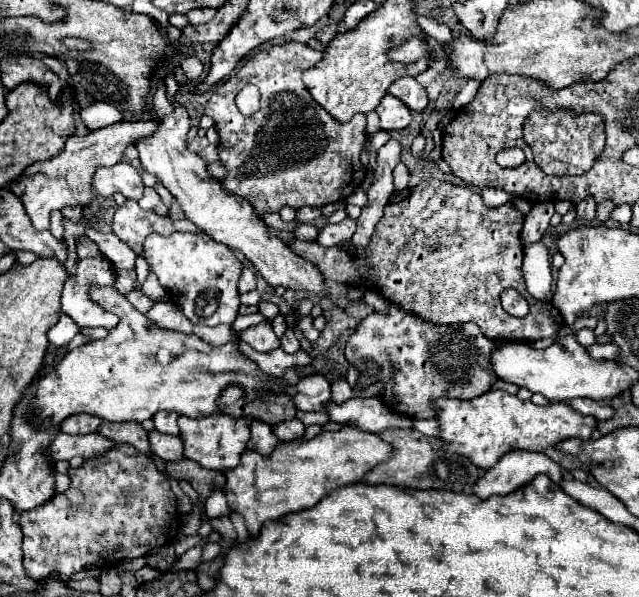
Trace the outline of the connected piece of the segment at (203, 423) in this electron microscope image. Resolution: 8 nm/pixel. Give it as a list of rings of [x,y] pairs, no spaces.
[[[208,415],[200,419],[180,417],[178,429],[180,429],[180,439],[184,443],[184,457],[196,461],[206,469],[216,469],[216,471],[232,469],[234,465],[238,465],[240,453],[246,449],[250,421],[252,419],[246,421],[246,419],[234,419],[228,415]]]

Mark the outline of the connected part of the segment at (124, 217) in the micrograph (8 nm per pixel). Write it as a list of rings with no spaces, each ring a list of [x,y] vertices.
[[[126,201],[122,207],[118,207],[116,209],[116,213],[114,213],[114,219],[112,219],[112,231],[136,253],[136,255],[140,255],[142,253],[142,245],[144,245],[144,239],[148,237],[148,235],[152,235],[152,233],[174,233],[174,231],[200,231],[196,225],[192,225],[188,219],[178,219],[178,221],[174,221],[174,219],[170,219],[168,217],[168,221],[166,221],[166,217],[158,217],[154,211],[144,211],[140,205],[138,205],[138,201]]]

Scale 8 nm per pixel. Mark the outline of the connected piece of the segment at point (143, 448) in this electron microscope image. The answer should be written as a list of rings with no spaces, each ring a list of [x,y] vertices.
[[[102,421],[98,433],[112,443],[128,443],[136,447],[140,453],[150,453],[150,445],[146,443],[146,429],[140,423],[112,423]]]

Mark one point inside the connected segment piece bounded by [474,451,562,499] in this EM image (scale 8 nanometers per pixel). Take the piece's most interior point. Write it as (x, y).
(516, 468)

